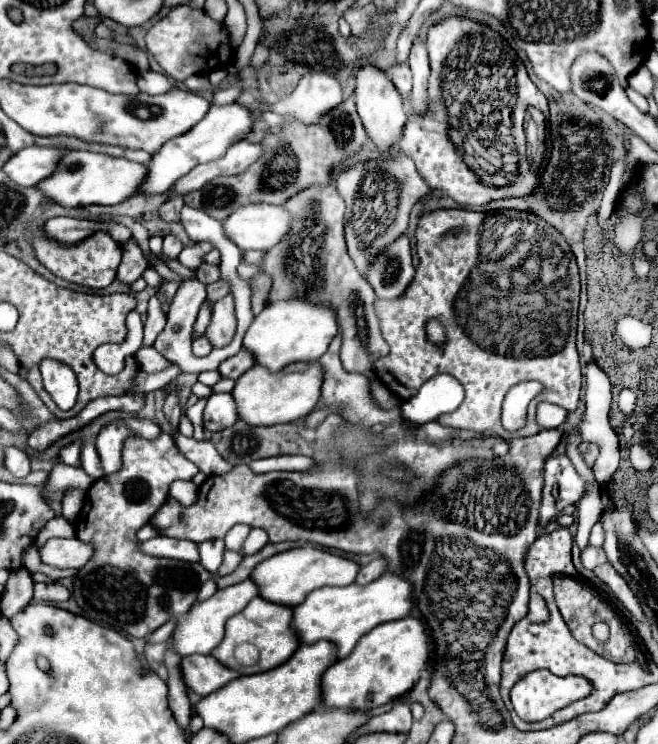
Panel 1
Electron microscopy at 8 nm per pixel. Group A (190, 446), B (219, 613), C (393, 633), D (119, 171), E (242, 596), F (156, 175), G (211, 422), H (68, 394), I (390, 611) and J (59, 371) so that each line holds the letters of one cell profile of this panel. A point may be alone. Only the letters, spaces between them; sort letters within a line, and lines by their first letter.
A
B E
C
D
F
G
H J
I

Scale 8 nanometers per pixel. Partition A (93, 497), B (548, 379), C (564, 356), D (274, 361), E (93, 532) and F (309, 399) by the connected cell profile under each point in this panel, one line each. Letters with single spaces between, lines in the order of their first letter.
A E
B C
D
F

